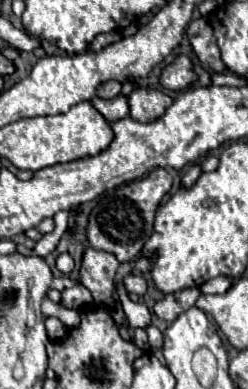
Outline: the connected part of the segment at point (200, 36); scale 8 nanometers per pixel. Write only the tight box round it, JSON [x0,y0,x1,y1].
[188,18,224,72]

